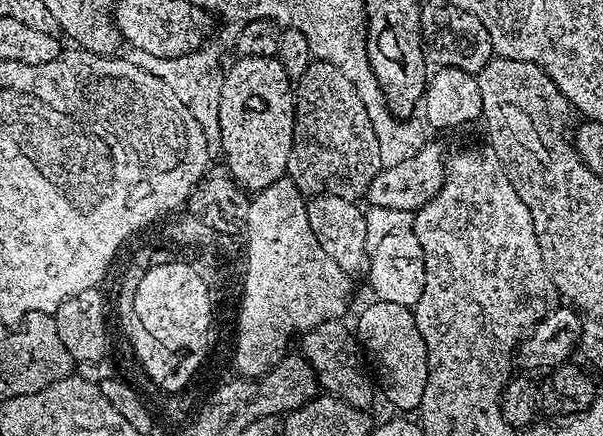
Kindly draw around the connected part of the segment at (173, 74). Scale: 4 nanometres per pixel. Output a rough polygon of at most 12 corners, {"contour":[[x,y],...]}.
{"contour":[[204,47],[177,59],[132,52],[129,59],[169,83],[201,123],[219,139],[219,53]]}

